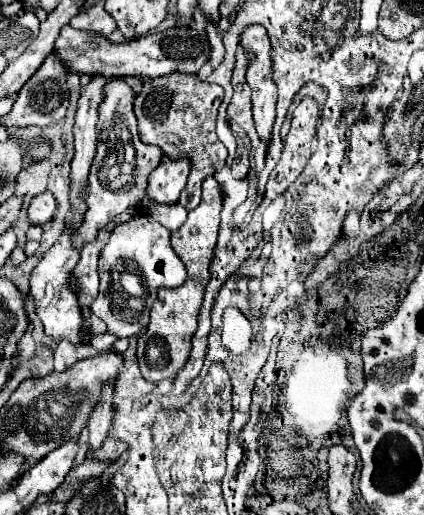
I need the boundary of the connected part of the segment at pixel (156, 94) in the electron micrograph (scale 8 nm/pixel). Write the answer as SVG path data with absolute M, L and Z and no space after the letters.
M168 74L164 78L144 78L142 92L134 98L134 114L138 120L140 140L160 146L172 160L190 158L192 164L186 188L182 190L178 204L186 210L194 210L200 204L202 180L226 164L228 150L216 136L216 114L224 98L224 90L218 84L200 80L196 74Z

